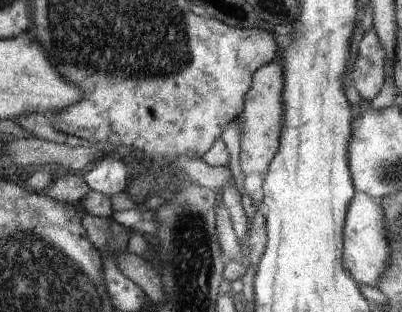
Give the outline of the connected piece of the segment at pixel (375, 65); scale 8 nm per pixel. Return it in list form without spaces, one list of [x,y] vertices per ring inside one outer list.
[[[374,26],[363,34],[358,44],[358,58],[352,70],[352,82],[364,103],[374,100],[385,82],[386,50],[382,48]]]

